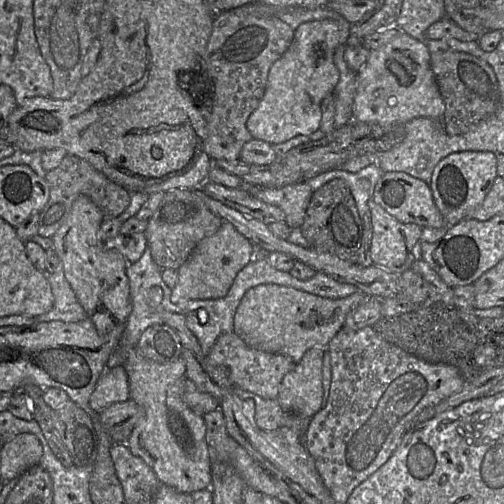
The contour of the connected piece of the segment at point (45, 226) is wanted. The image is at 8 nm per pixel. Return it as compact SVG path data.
M66 155L61 163L48 171L44 177L49 188L49 199L43 210L38 214L37 235L52 238L67 219L73 202L81 195L89 197L102 211L104 220L119 217L130 203L131 193L123 187L111 182L103 174L95 170L87 162Z

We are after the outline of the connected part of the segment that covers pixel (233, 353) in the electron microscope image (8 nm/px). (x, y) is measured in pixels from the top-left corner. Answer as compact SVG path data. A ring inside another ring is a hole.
M234 332L221 334L205 360L215 367L224 367L232 386L254 393L264 399L277 399L284 376L296 365L296 362L287 355L268 353L248 346Z

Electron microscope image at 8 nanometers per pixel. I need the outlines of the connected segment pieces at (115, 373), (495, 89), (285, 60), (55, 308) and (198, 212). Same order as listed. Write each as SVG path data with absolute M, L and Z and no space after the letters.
M122 365L107 368L100 376L89 405L97 413L101 413L114 403L126 402L130 399L129 382Z
M456 51L430 53L430 66L445 104L443 127L450 135L468 132L479 122L496 112L501 104L501 93L492 67L485 61Z
M313 20L294 30L289 48L269 70L263 98L247 120L246 126L252 138L278 144L320 129L321 104L333 93L339 79L333 61L338 45L339 29L334 20Z
M61 264L51 274L47 274L47 280L53 294L53 306L45 314L35 316L31 325L50 321L71 323L86 319L83 307L64 277Z
M173 189L166 191L157 210L147 221L144 235L155 263L162 269L179 269L203 238L213 235L223 221L214 215L203 199L203 189Z

